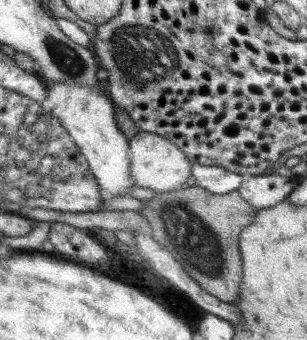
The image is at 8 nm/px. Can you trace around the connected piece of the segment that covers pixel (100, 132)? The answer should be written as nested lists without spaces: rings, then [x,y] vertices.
[[[71,79],[49,86],[46,105],[80,148],[80,153],[87,159],[91,174],[103,193],[109,197],[128,194],[129,189],[136,185],[130,175],[129,138],[117,126],[117,106],[108,95]]]

